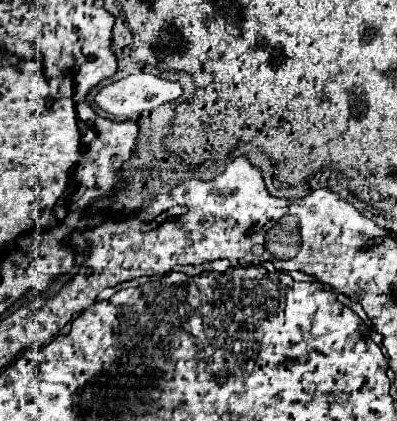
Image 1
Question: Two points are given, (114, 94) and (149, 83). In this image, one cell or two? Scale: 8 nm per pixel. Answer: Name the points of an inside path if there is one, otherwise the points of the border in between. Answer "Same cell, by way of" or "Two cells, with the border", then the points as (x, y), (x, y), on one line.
Same cell, by way of (130, 87)

